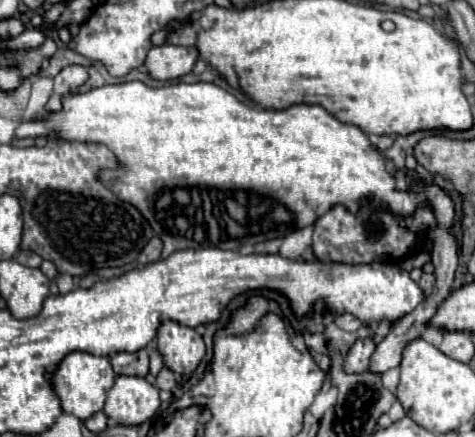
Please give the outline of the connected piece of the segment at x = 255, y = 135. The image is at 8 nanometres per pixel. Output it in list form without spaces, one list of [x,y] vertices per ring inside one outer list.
[[[130,81],[130,83],[120,83],[120,85],[104,85],[104,87],[98,87],[98,89],[90,89],[86,93],[70,93],[66,97],[62,97],[62,109],[56,111],[56,113],[48,113],[46,119],[32,119],[32,121],[22,121],[18,123],[16,127],[16,139],[22,139],[22,137],[58,137],[58,139],[66,139],[66,141],[88,141],[88,143],[102,143],[106,145],[118,159],[118,167],[116,169],[102,169],[98,173],[98,179],[122,201],[128,201],[132,203],[144,217],[146,221],[150,223],[150,227],[154,229],[154,233],[162,239],[164,243],[164,249],[162,249],[162,257],[168,257],[170,253],[174,251],[180,251],[180,249],[188,249],[188,247],[218,247],[218,249],[236,249],[240,245],[256,245],[260,241],[268,241],[268,239],[276,239],[276,237],[284,237],[292,231],[298,231],[306,225],[310,225],[312,221],[316,221],[322,213],[326,213],[330,207],[334,205],[346,205],[346,209],[350,209],[352,213],[356,213],[356,209],[364,203],[370,203],[374,207],[380,207],[380,209],[390,209],[392,213],[398,213],[398,215],[412,215],[416,207],[420,207],[420,203],[428,203],[432,209],[434,209],[434,215],[436,215],[436,229],[430,231],[430,239],[432,239],[432,265],[436,267],[434,275],[436,275],[436,291],[432,291],[412,313],[404,315],[402,319],[398,319],[390,333],[378,343],[374,355],[372,355],[372,367],[370,371],[374,373],[384,373],[396,365],[400,365],[402,361],[402,351],[404,347],[418,339],[430,325],[430,319],[434,317],[438,305],[450,295],[452,291],[452,281],[454,281],[454,271],[456,271],[456,265],[458,265],[458,243],[456,239],[450,235],[450,227],[454,225],[454,203],[452,199],[438,187],[438,185],[420,185],[416,181],[412,181],[412,189],[410,191],[396,191],[394,189],[394,177],[392,177],[392,169],[388,165],[388,161],[382,157],[380,151],[372,149],[370,141],[368,141],[368,135],[362,133],[358,127],[352,127],[352,125],[344,125],[340,123],[336,117],[332,117],[324,107],[320,105],[292,105],[288,109],[274,110],[274,109],[262,109],[245,103],[240,103],[232,93],[228,93],[226,89],[214,85],[214,83],[204,83],[204,81],[198,81],[198,83],[176,83],[176,85],[166,85],[166,87],[146,87],[142,81]]]

